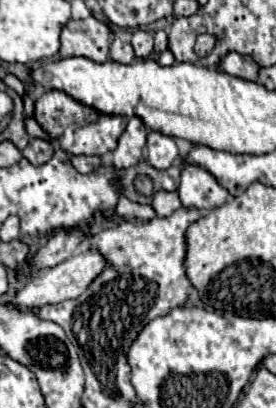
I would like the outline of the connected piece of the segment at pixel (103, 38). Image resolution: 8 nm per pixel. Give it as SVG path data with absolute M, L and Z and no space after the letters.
M87 17L81 21L69 21L61 31L61 49L59 57L87 57L97 63L105 63L109 59L109 45L113 33L95 17Z

